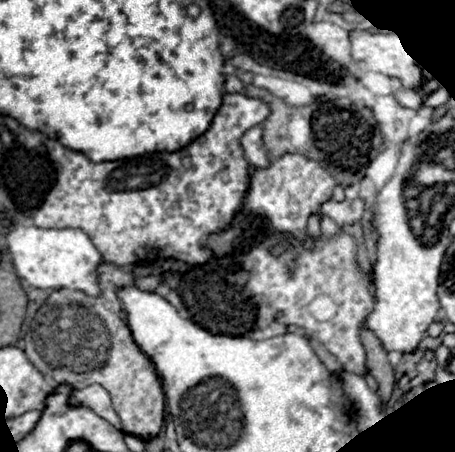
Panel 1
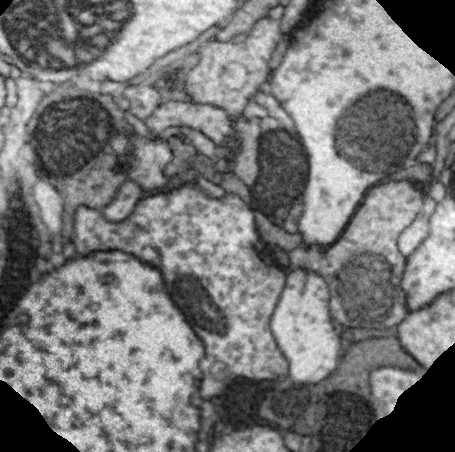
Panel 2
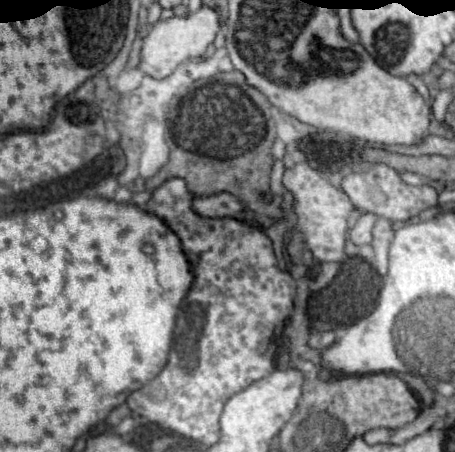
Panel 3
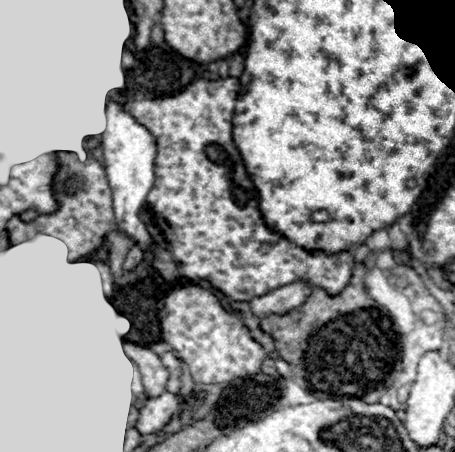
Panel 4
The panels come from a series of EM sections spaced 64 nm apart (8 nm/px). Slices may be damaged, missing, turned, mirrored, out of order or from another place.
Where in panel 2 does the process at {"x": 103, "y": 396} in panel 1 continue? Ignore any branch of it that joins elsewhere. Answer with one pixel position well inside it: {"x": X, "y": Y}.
{"x": 409, "y": 239}

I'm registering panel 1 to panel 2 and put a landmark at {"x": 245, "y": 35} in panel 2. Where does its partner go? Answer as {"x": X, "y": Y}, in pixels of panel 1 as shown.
{"x": 356, "y": 336}

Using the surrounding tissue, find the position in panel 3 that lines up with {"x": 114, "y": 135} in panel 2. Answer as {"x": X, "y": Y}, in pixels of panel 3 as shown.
{"x": 250, "y": 152}

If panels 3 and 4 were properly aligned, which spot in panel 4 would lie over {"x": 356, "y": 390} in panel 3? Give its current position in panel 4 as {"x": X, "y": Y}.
{"x": 71, "y": 240}

